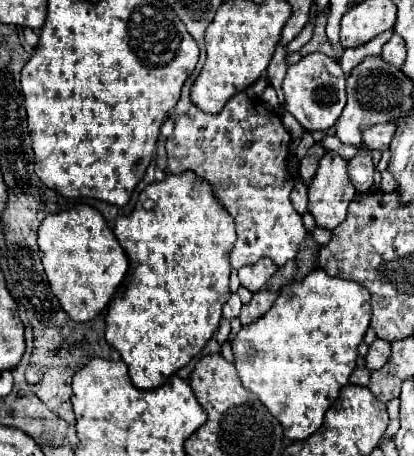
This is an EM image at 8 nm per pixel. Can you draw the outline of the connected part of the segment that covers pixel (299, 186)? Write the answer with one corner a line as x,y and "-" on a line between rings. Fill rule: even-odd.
295,180
295,188
291,190
291,202
299,214
307,210
307,186
303,180

